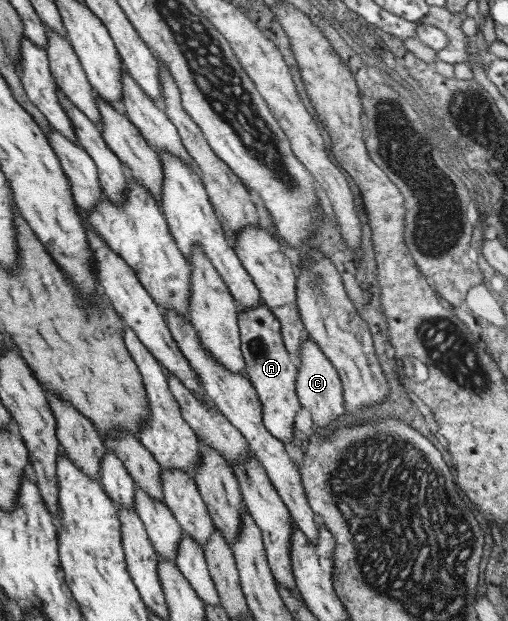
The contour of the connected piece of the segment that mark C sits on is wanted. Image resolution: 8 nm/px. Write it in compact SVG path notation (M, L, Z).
M310 337L301 345L300 358L297 361L298 370L296 378L296 391L302 407L309 409L313 423L318 427L328 429L329 423L340 419L344 410L343 385L332 362L320 349L320 346Z

